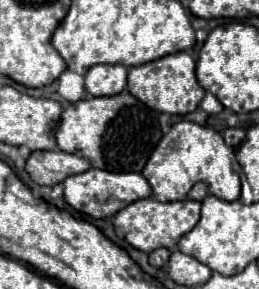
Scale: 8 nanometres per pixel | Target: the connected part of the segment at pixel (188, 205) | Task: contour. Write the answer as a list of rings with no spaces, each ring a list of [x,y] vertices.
[[[153,197],[147,199],[139,199],[131,205],[127,205],[125,209],[121,209],[115,219],[115,233],[119,239],[125,239],[131,247],[143,251],[143,253],[151,253],[159,247],[167,247],[167,249],[175,249],[179,239],[189,233],[197,221],[199,221],[199,211],[201,211],[201,203],[199,201],[173,201],[173,203],[161,203]]]

